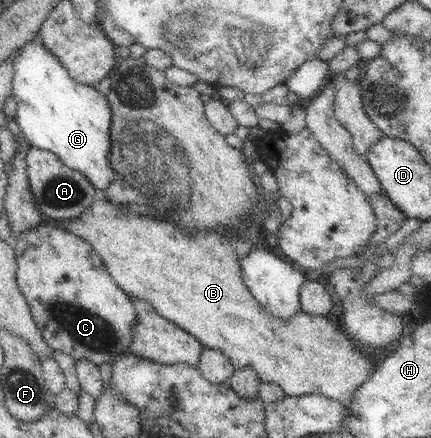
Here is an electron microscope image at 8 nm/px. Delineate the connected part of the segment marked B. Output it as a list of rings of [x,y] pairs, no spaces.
[[[108,198],[99,200],[87,207],[81,216],[70,220],[65,229],[91,243],[115,283],[129,296],[151,303],[159,315],[182,327],[204,347],[221,350],[235,368],[253,368],[261,381],[279,385],[287,396],[321,394],[349,408],[354,393],[376,370],[373,354],[369,355],[369,352],[355,345],[345,331],[331,323],[327,316],[313,315],[303,310],[290,318],[278,318],[270,314],[248,290],[241,275],[240,258],[235,252],[233,240],[223,233],[183,233],[167,221],[147,219],[147,205],[143,205],[143,217],[139,217],[135,205],[137,203],[120,206],[111,203]]]

